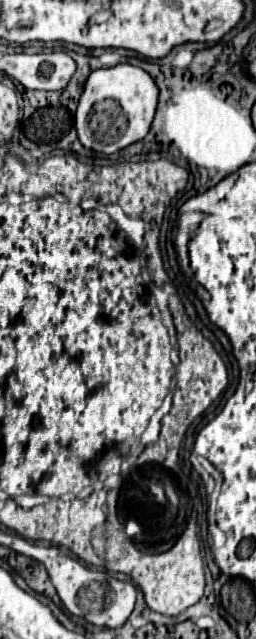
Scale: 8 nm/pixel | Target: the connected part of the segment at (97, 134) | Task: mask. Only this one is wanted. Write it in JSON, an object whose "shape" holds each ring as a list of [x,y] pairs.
{"shape":[[[117,64],[113,68],[91,72],[75,114],[75,126],[81,144],[95,152],[113,154],[143,140],[151,128],[157,110],[157,98],[159,88],[155,80],[139,66]]]}

